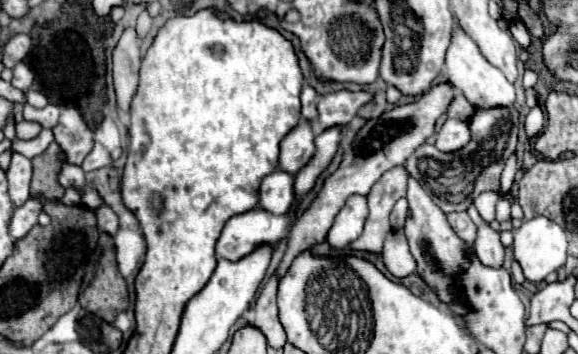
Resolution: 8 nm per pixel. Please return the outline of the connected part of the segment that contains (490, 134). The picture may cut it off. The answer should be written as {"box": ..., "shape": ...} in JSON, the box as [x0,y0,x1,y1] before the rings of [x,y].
{"box":[405,106,519,214],"shape":[[[511,106],[507,110],[475,110],[471,122],[471,142],[457,152],[441,152],[435,146],[419,146],[405,162],[407,172],[423,186],[431,200],[447,214],[467,210],[473,202],[473,192],[499,190],[499,176],[507,158],[517,146],[519,114]]]}

